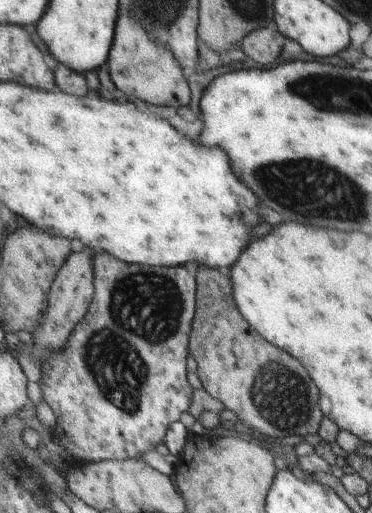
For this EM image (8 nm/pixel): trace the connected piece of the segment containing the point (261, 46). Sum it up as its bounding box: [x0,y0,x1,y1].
[237,26,285,66]

